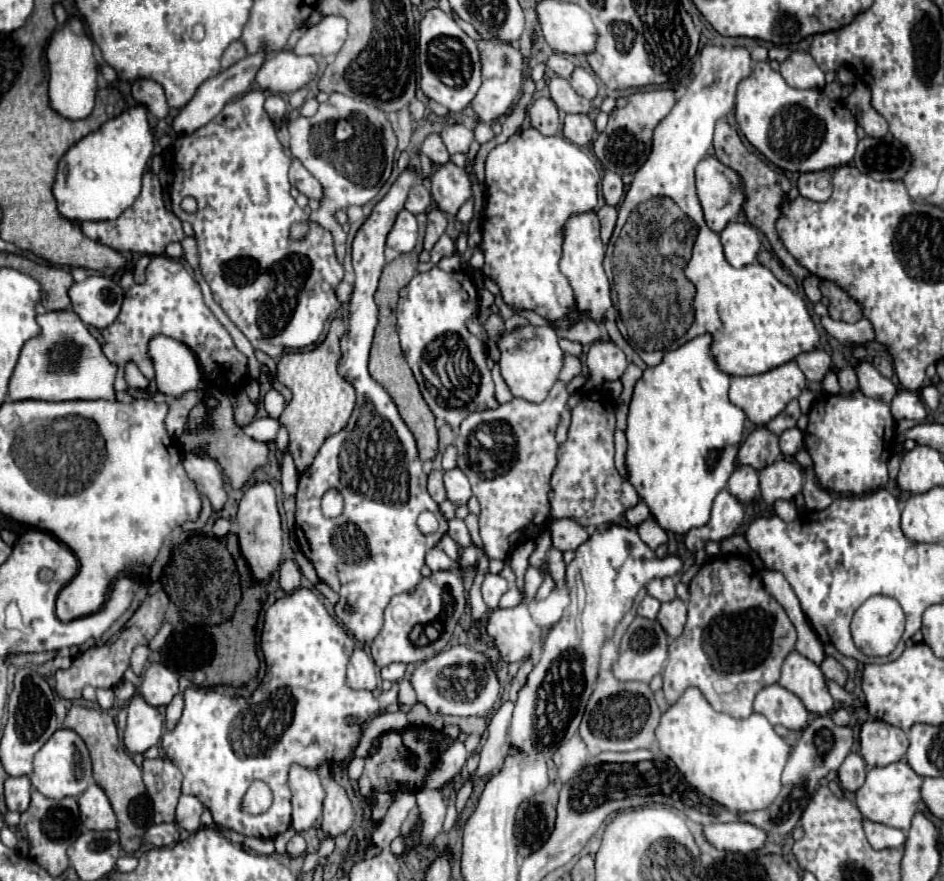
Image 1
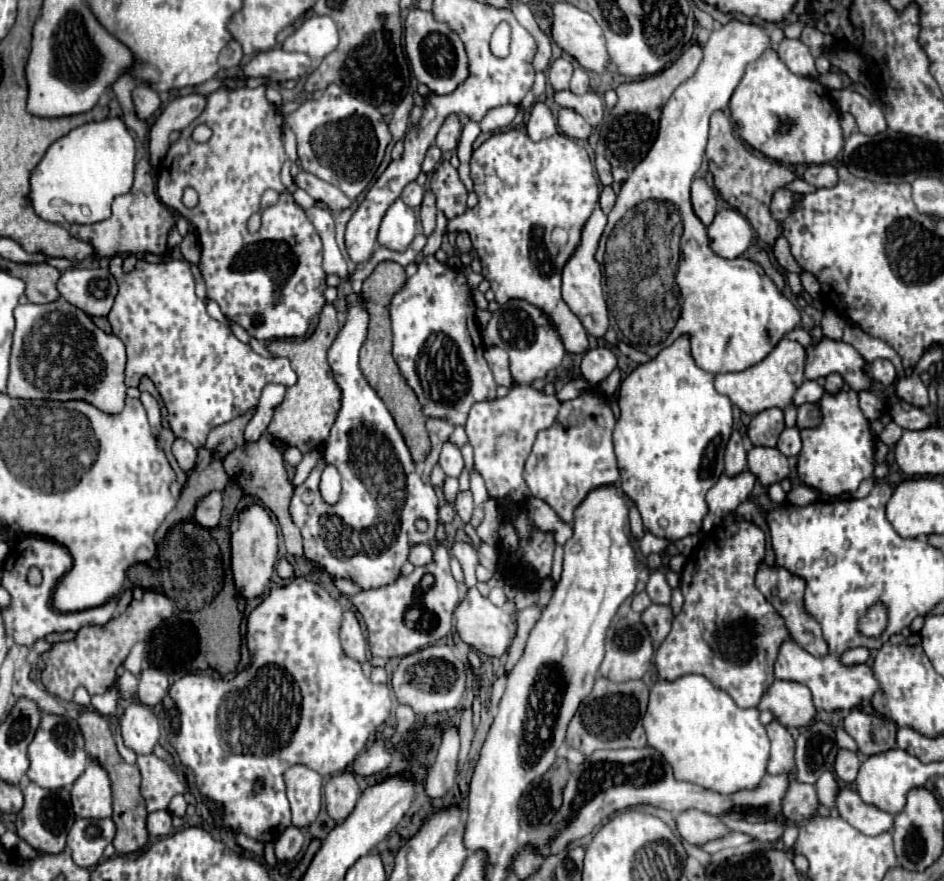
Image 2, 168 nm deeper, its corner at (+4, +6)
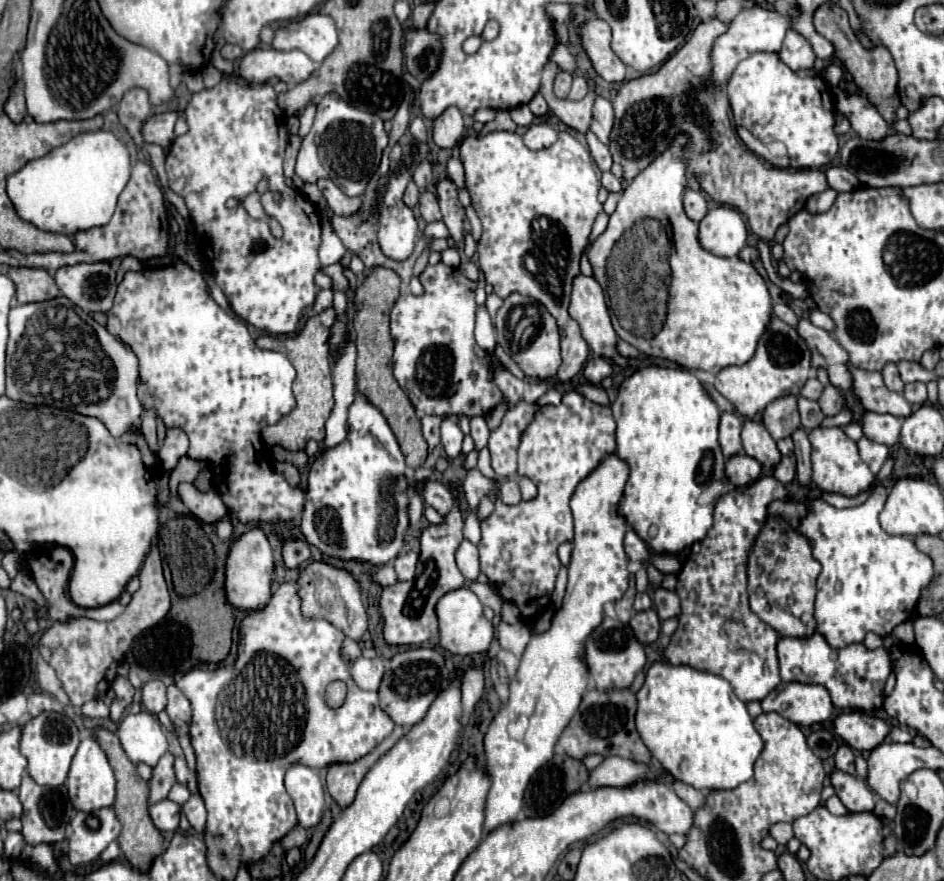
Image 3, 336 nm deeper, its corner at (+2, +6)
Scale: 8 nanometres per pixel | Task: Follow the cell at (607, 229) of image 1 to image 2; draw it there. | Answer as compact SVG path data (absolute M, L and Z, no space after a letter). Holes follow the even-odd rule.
M603 187L599 205L601 205L601 209L603 209L605 213L609 213L609 211L613 209L613 205L615 205L615 191L613 191L613 187Z

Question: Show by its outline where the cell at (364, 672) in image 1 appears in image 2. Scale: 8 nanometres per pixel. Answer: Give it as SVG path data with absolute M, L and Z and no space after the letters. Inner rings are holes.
M343 609L343 623L341 623L341 643L349 657L357 661L365 661L365 639L361 633L361 625L353 609Z

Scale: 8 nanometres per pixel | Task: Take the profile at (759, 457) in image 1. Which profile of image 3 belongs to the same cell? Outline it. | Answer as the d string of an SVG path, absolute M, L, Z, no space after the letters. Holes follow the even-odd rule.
M787 395L769 403L763 411L763 425L767 427L769 435L779 441L789 437L799 427L799 411L797 411L797 397Z

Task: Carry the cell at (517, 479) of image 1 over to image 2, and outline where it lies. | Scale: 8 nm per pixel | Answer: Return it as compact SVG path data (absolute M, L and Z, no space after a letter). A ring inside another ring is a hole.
M529 385L511 387L509 395L495 401L475 403L471 407L469 419L465 423L469 443L475 451L475 469L483 475L487 483L487 491L491 497L497 497L503 505L523 505L529 489L523 479L523 465L533 447L535 435L541 429L553 425L559 401L555 395L545 395L543 391L533 391Z

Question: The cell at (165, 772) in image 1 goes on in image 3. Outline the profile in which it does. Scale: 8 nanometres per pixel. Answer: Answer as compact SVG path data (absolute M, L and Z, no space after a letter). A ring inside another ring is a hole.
M165 753L159 763L153 767L153 777L149 781L149 803L159 803L167 799L171 787L175 785L175 773L173 773L173 755Z

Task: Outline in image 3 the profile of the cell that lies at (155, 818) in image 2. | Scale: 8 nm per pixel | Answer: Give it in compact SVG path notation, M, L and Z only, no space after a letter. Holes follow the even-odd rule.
M163 799L155 805L149 807L149 815L151 815L151 821L153 825L159 829L159 831L177 831L179 827L179 815L181 815L181 807L169 799Z

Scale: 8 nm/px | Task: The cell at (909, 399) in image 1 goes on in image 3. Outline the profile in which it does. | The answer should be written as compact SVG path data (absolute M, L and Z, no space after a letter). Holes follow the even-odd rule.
M907 383L907 385L905 385L905 399L907 399L911 405L925 405L925 403L927 403L925 383Z

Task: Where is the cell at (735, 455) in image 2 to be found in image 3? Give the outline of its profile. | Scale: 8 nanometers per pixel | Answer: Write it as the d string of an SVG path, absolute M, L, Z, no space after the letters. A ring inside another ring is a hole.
M723 413L723 419L719 423L719 443L721 443L723 455L727 459L733 455L739 455L743 451L741 427L743 427L743 423L735 413Z

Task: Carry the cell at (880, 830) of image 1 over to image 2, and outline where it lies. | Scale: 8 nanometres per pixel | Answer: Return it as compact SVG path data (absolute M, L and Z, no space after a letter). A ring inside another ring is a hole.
M843 787L839 791L837 809L845 821L865 835L879 835L893 827L893 815L877 809L875 805L867 805L855 789Z

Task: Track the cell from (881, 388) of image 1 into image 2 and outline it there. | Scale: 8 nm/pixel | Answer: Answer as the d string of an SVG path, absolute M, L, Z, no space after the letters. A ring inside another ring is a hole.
M823 337L807 347L805 379L819 379L831 373L839 373L853 391L865 391L871 387L871 379L865 373L865 361L853 345L845 341L833 341Z

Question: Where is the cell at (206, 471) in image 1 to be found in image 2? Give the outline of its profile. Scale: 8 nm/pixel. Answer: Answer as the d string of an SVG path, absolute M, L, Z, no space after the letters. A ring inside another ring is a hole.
M175 439L171 451L173 451L173 455L175 455L175 459L177 459L177 463L179 463L179 467L181 467L183 471L193 469L195 459L197 459L197 449L195 449L189 441L185 441L185 439Z

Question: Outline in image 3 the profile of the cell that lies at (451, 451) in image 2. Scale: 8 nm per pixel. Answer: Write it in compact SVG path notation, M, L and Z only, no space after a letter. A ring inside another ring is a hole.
M455 417L443 419L443 423L441 423L441 443L443 443L447 459L455 459L455 457L461 455L463 433L461 433Z

